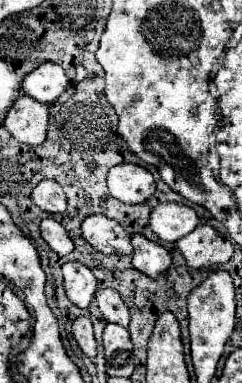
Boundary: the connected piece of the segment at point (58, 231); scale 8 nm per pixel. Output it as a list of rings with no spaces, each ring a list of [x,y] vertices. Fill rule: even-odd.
[[[46,218],[40,224],[40,232],[42,238],[46,240],[46,244],[60,256],[66,256],[74,250],[74,242],[70,238],[70,234],[64,230],[64,226],[60,222],[56,222],[54,218]]]

